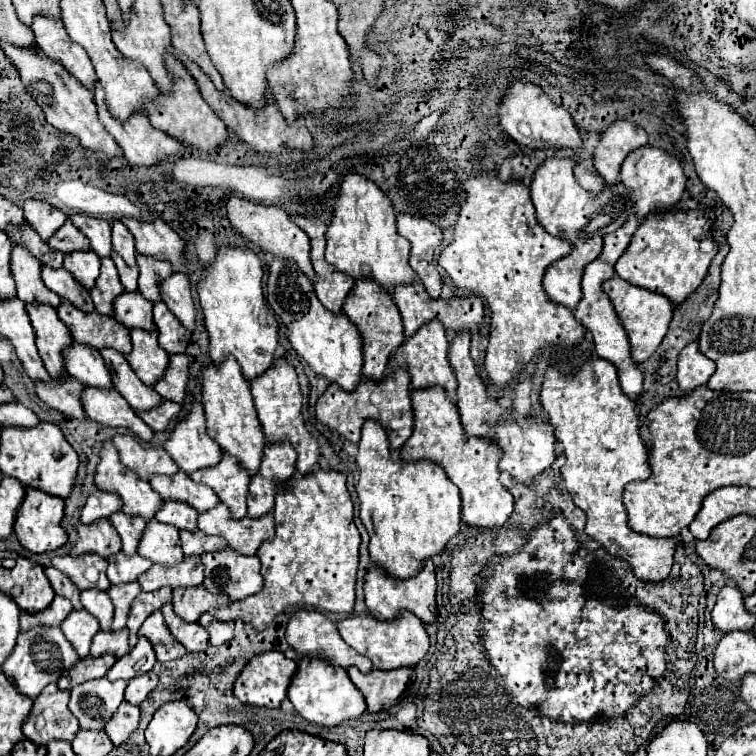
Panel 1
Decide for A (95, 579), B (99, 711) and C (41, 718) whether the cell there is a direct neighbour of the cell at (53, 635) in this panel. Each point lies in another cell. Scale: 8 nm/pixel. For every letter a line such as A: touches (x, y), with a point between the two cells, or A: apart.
A: apart
B: apart
C: touches (43, 688)

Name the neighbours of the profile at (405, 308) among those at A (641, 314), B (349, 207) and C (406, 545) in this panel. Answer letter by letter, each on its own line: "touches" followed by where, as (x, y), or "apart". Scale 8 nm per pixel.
A: apart
B: touches (403, 283)
C: apart

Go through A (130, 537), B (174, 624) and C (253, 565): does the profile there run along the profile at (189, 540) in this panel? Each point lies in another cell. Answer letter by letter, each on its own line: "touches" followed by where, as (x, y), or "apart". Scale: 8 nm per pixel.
A: apart
B: apart
C: touches (213, 551)

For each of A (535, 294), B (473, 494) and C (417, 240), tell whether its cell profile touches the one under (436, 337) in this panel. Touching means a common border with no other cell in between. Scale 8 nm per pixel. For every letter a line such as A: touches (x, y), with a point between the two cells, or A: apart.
A: apart
B: touches (431, 387)
C: apart

